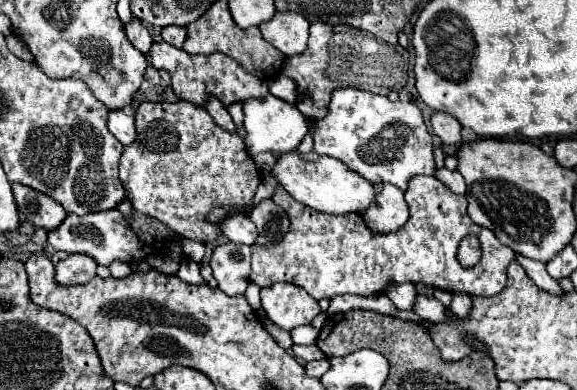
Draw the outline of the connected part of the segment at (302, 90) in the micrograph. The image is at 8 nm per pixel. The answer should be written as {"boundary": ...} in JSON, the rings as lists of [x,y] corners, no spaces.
{"boundary":[[[314,22],[310,26],[306,52],[286,58],[282,72],[298,86],[298,110],[310,120],[320,120],[328,114],[330,96],[340,86],[352,86],[382,96],[400,92],[408,84],[408,62],[408,50],[400,44],[386,44],[374,34],[356,30],[352,26],[330,26],[324,22]]]}

